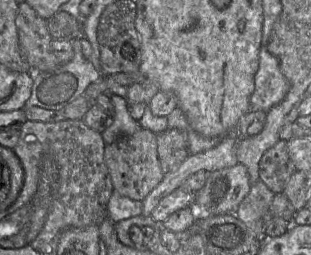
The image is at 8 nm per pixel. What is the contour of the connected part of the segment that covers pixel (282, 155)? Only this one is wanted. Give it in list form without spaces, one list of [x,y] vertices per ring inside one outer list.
[[[279,140],[268,149],[259,162],[259,178],[275,195],[283,192],[295,171],[285,140]]]

